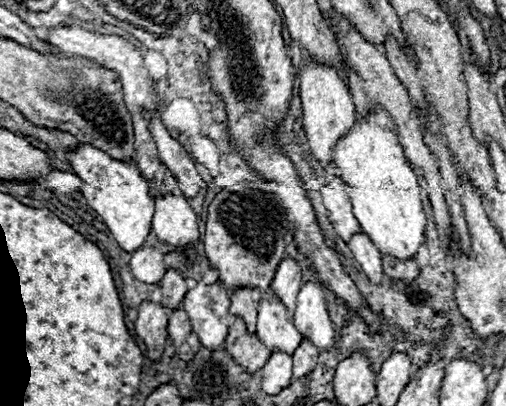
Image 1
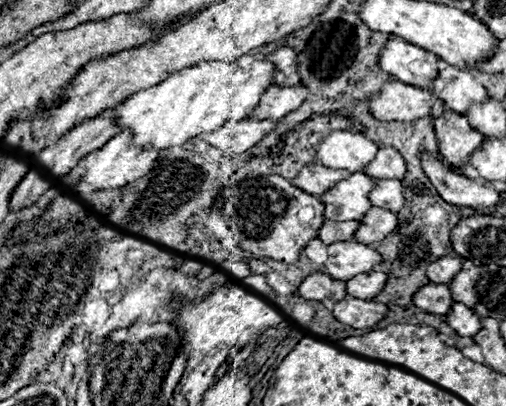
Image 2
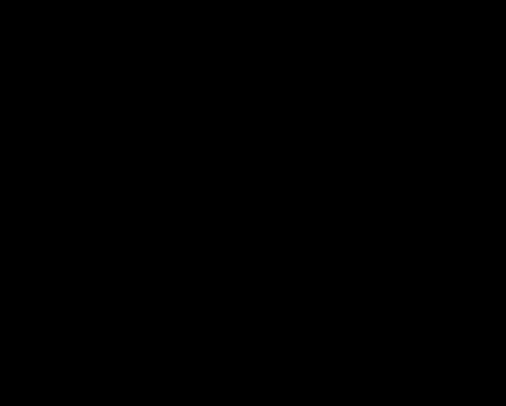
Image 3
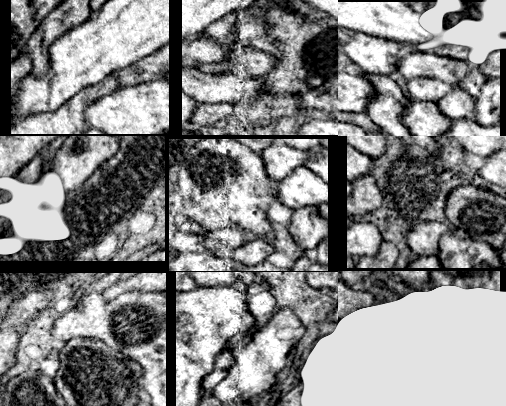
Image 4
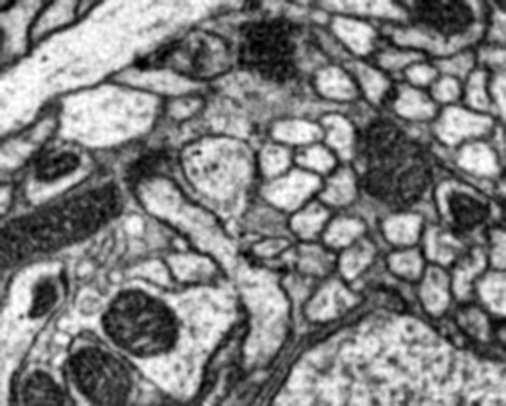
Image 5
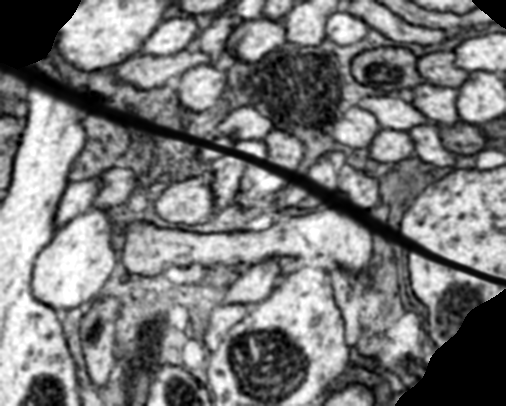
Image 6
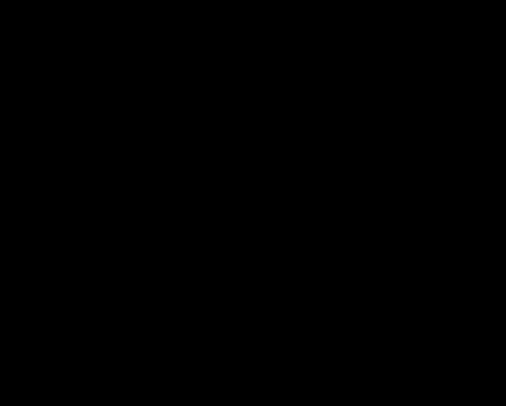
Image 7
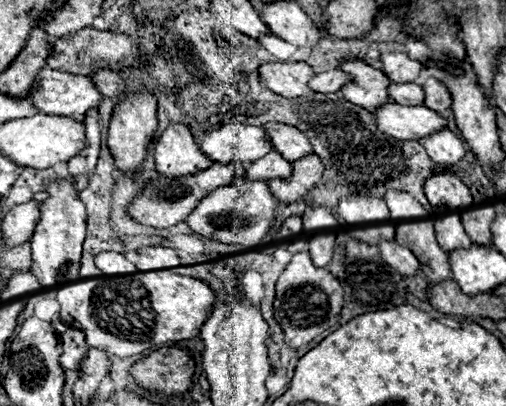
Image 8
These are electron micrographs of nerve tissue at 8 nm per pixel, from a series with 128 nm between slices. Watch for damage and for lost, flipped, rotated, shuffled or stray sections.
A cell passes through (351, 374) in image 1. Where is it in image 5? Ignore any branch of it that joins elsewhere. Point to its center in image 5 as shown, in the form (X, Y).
(332, 83)

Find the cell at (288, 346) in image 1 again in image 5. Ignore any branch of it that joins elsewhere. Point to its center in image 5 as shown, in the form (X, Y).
(291, 193)

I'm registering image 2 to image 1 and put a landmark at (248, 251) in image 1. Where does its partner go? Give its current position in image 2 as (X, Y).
(302, 222)

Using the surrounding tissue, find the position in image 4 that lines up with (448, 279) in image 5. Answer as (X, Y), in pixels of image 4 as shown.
(441, 275)

